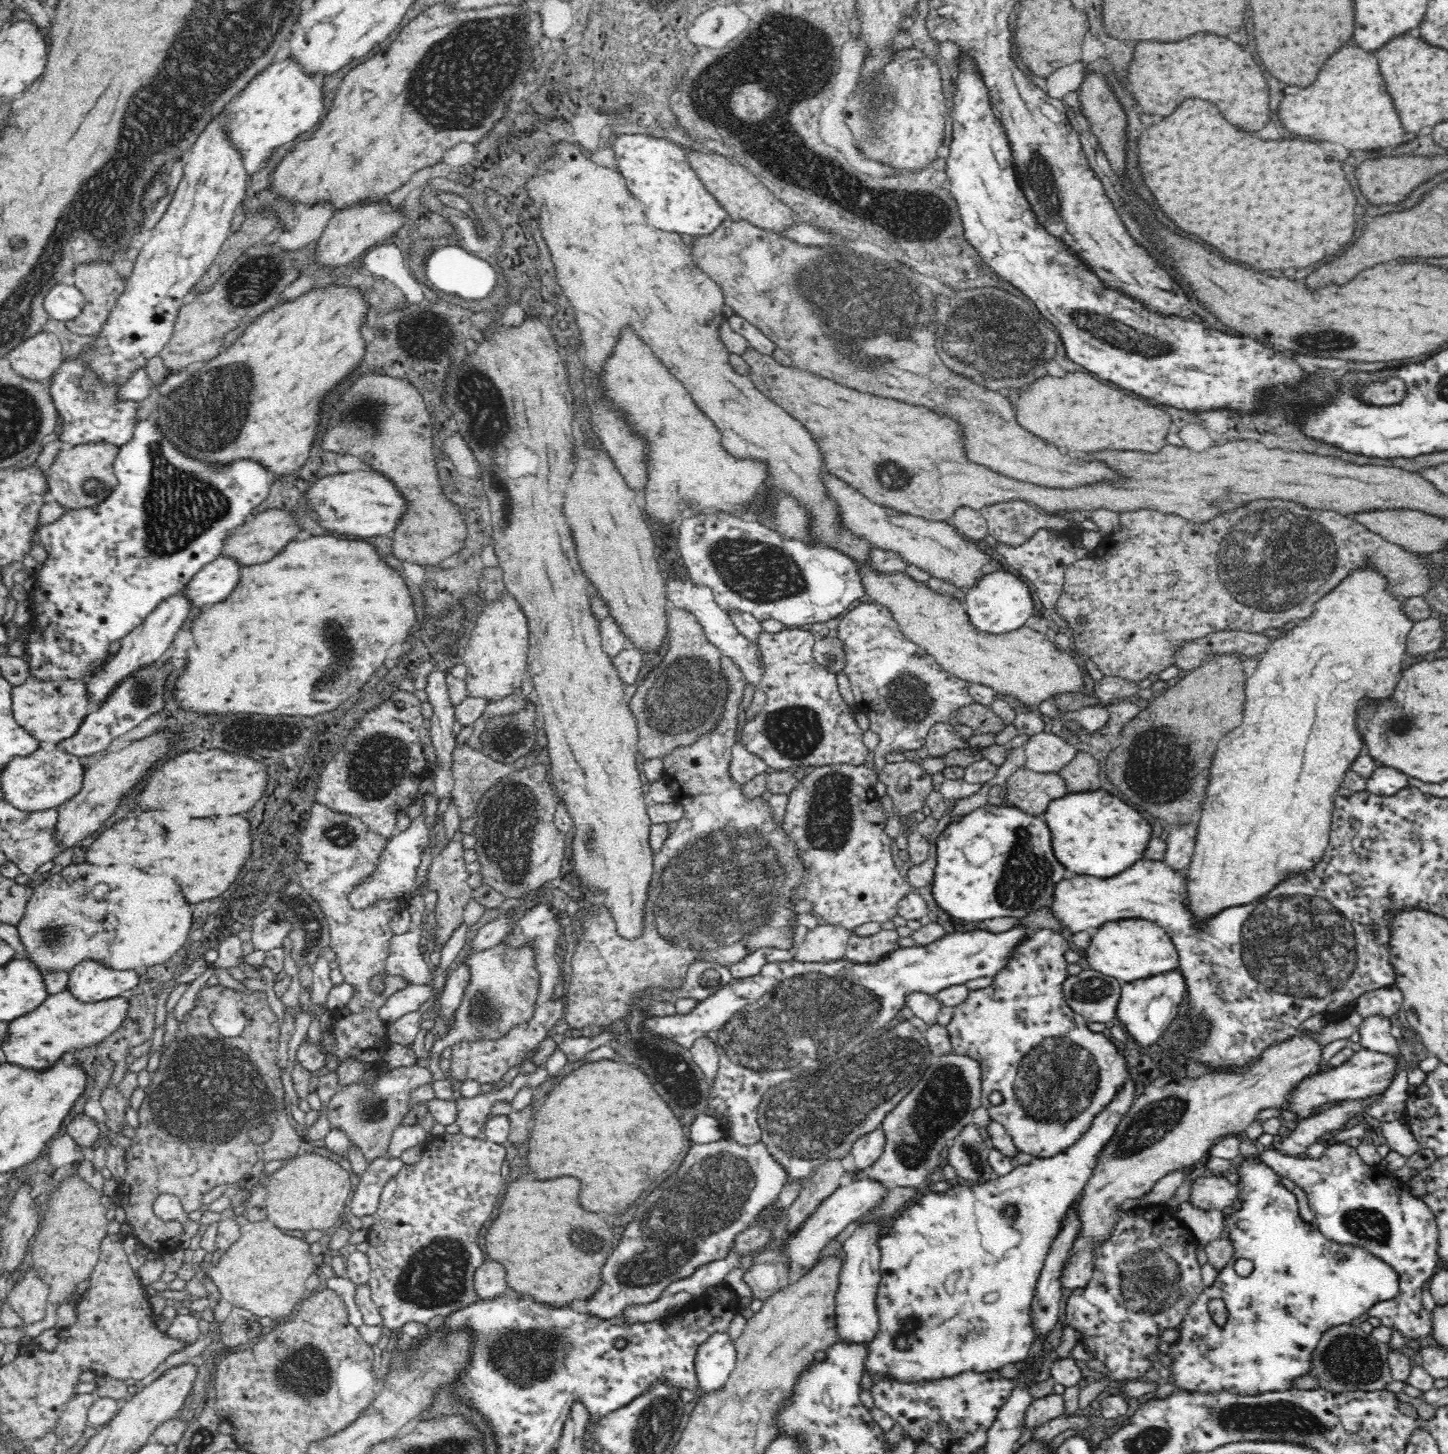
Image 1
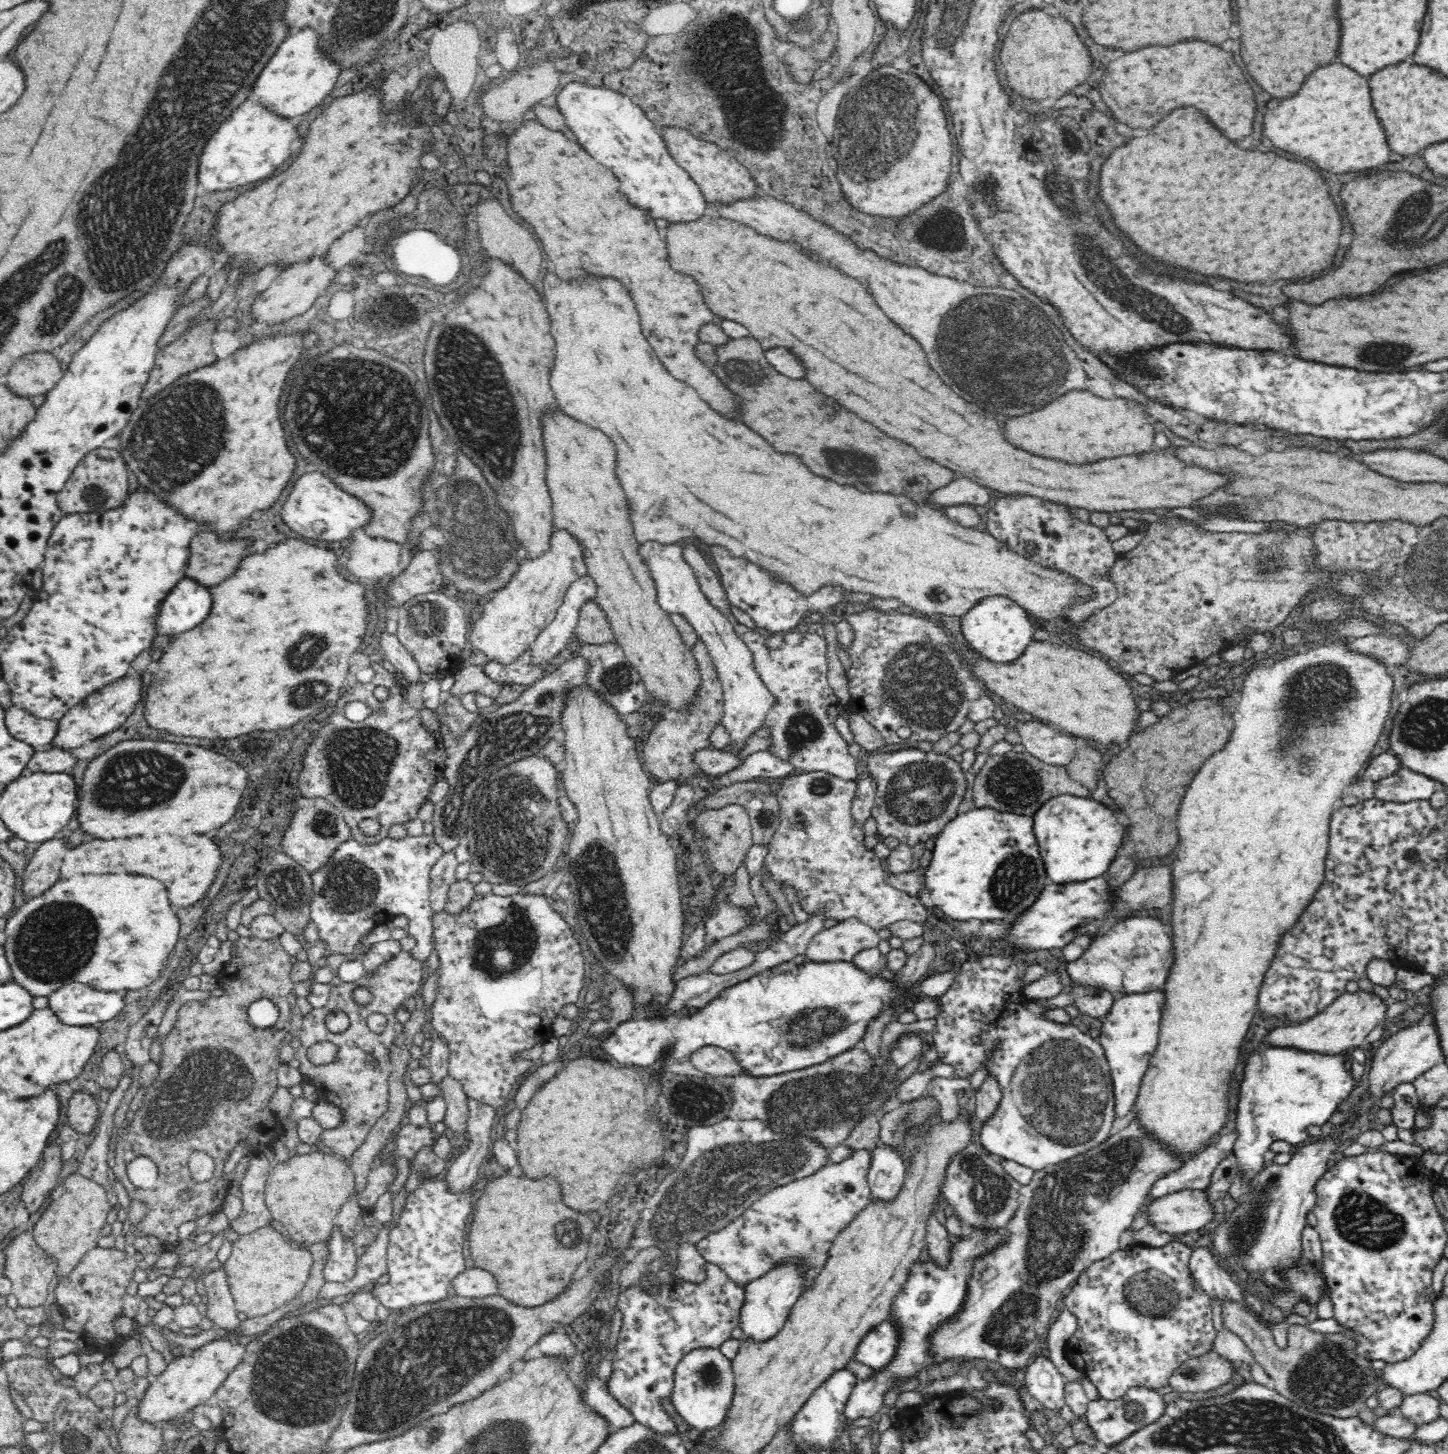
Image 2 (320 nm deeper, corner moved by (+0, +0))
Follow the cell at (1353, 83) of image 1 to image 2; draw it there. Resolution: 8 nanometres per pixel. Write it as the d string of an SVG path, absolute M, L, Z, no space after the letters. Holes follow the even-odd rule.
M1326 64L1312 72L1298 94L1266 112L1264 134L1274 146L1310 158L1330 172L1366 170L1390 160L1390 146L1372 104L1368 78L1346 64Z

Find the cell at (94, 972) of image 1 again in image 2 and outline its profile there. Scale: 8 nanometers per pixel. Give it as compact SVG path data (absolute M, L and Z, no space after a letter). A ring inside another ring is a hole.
M80 982L64 984L48 996L49 1008L65 1024L92 1026L108 1021L124 1009L123 992L105 992Z

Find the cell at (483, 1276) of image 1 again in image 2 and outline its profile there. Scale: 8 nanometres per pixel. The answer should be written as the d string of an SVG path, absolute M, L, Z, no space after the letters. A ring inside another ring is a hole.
M482 1268L464 1269L452 1281L453 1294L461 1297L482 1298L498 1295L498 1280L494 1274Z

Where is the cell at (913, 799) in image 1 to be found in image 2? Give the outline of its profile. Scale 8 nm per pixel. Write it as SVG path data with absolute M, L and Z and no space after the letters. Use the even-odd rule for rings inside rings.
M914 746L913 748L896 749L890 750L888 752L881 752L879 754L870 755L867 758L866 762L868 770L870 771L869 775L872 776L872 778L874 778L878 783L878 786L876 786L876 798L874 808L872 808L871 810L871 816L877 822L878 834L882 834L885 837L894 836L894 838L898 838L900 843L904 843L912 847L917 843L926 842L930 838L935 838L936 834L938 834L945 827L945 824L949 820L952 820L956 815L958 815L963 808L961 802L962 800L964 800L964 794L966 794L968 782L965 778L964 773L962 772L962 769L959 767L960 763L956 762L947 754L946 755L942 754L942 756L938 756L933 751L930 752L921 751L916 746Z

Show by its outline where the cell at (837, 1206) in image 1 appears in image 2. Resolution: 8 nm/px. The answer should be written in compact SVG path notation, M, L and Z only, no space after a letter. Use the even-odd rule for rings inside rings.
M788 1258L782 1263L772 1265L772 1268L748 1282L745 1287L746 1300L742 1312L740 1312L740 1328L744 1332L743 1340L748 1337L756 1341L766 1340L774 1336L786 1322L792 1307L802 1296L806 1286L806 1274L810 1270L810 1263L807 1258Z

